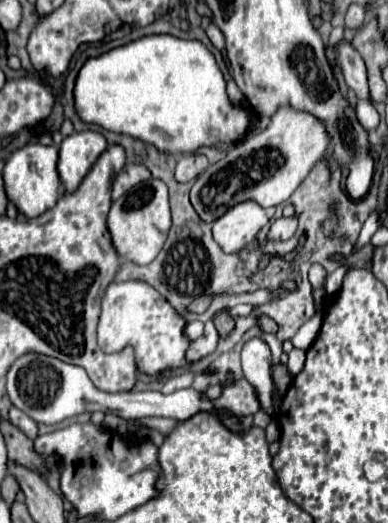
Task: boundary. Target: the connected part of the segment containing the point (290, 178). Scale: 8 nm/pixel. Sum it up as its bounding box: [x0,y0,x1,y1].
[189,107,329,223]

